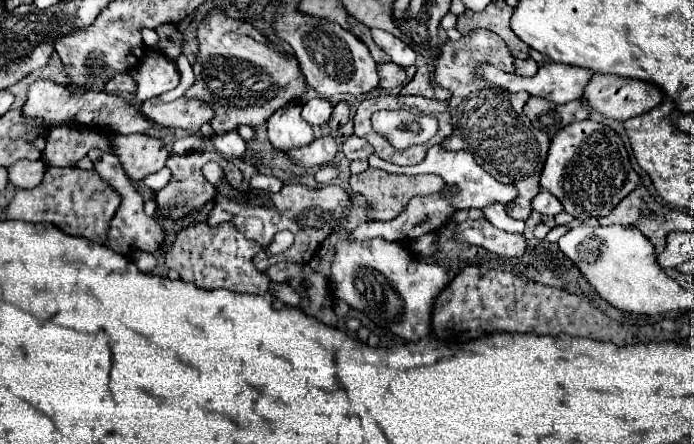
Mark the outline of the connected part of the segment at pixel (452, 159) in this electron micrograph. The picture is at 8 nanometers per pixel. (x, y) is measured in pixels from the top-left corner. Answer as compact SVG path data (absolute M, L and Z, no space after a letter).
M434 145L428 149L426 153L426 159L420 163L420 165L412 165L412 167L398 167L398 165L392 165L376 155L370 155L368 157L368 163L370 167L376 167L376 169L384 169L388 173L404 173L404 175L424 175L424 173L432 173L432 175L438 175L444 179L444 185L446 187L456 187L458 191L450 197L452 205L456 209L470 209L470 207L476 207L476 209L482 209L486 207L488 203L502 203L502 205L508 205L516 195L516 187L514 185L504 185L500 181L496 181L494 177L490 177L472 157L472 153L466 153L466 151L444 151L440 145Z

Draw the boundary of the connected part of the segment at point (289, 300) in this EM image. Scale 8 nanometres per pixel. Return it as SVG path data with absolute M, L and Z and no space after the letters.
M272 282L269 293L274 293L277 299L292 306L297 306L301 301L300 295L286 283Z

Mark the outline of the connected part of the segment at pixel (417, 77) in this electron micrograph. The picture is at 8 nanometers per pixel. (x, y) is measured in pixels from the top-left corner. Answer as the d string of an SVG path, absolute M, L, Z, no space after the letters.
M422 65L422 67L418 67L418 71L414 73L412 81L402 87L400 95L424 95L424 97L448 101L450 91L448 91L448 89L442 89L440 85L436 85L436 83L432 81L432 77L430 77L430 67L428 67L428 65Z

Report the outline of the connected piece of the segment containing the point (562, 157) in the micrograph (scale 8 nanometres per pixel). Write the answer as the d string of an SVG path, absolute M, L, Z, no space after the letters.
M592 119L574 121L552 137L546 165L540 175L542 189L558 197L566 213L584 221L608 215L628 193L638 187L638 183L640 177L630 165L620 135L608 125Z

